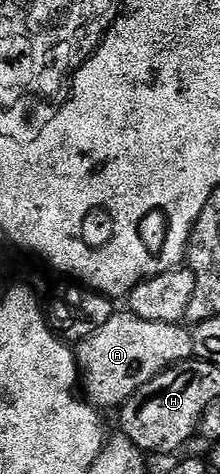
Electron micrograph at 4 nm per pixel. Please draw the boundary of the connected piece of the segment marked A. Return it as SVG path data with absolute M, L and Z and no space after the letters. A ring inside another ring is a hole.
M123 310L109 318L97 334L89 334L89 338L78 341L77 359L91 391L90 403L100 410L122 409L129 398L136 396L160 372L192 359L195 347L191 332L183 327L182 323L145 322L145 318L137 318Z

